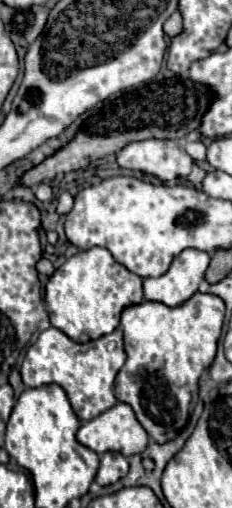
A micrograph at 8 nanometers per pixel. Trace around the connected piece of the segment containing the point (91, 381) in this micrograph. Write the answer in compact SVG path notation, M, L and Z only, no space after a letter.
M48 328L42 330L36 342L28 348L20 372L22 372L22 382L28 388L36 388L52 382L62 386L76 416L82 422L86 422L106 412L110 406L118 402L114 396L114 378L122 368L124 360L126 354L124 354L124 340L120 328L86 344L78 344L70 340L66 334L62 334L56 328Z

